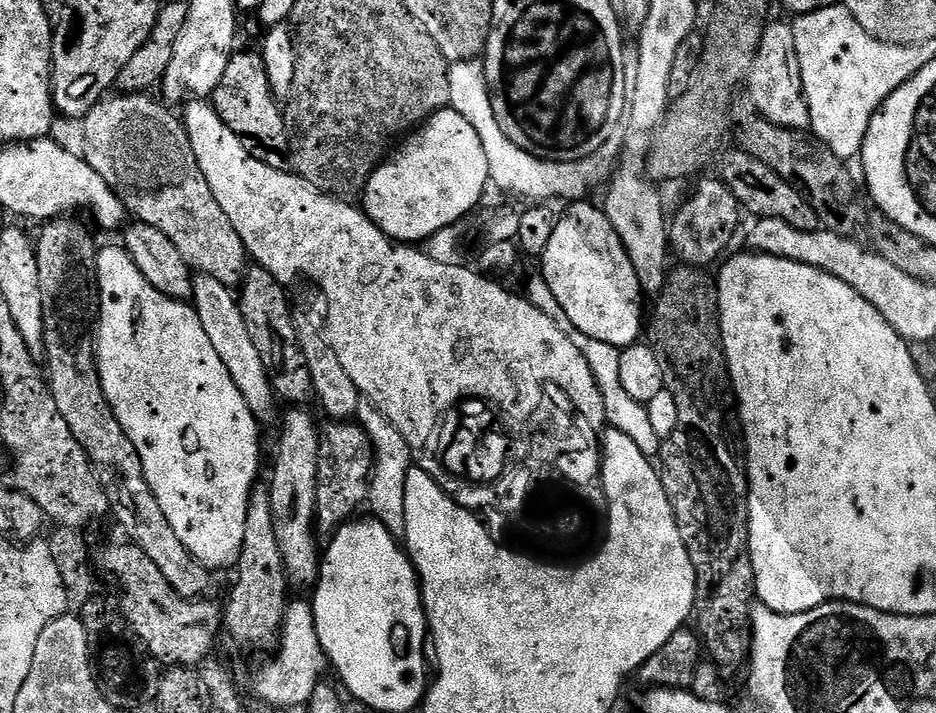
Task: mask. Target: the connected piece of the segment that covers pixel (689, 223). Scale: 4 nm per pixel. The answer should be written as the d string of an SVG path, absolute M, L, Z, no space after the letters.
M719 178L703 180L701 179L699 181L701 184L693 190L692 197L677 210L676 217L671 217L668 243L671 251L675 255L677 252L684 259L681 261L685 265L707 269L712 266L708 264L715 265L729 251L727 248L731 246L732 239L740 228L742 209L738 198L728 189L723 180Z

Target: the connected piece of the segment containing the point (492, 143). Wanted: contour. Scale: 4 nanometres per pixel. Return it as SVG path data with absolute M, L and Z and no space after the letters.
M479 59L463 60L457 64L452 64L448 73L450 74L450 106L458 114L462 114L462 118L466 118L466 122L470 122L470 126L474 126L474 131L477 132L478 138L482 140L482 150L486 150L489 181L493 185L497 184L502 191L509 192L512 195L509 197L519 198L524 202L552 202L555 201L554 198L557 196L560 200L568 200L567 202L580 202L587 197L584 195L591 188L596 187L604 179L604 181L607 181L613 175L614 169L622 156L622 140L619 135L610 137L597 152L581 160L539 160L534 154L519 148L502 130L502 126L494 114L494 106L486 82L486 70Z

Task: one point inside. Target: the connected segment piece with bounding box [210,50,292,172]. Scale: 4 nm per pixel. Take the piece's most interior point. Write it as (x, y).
(244, 100)

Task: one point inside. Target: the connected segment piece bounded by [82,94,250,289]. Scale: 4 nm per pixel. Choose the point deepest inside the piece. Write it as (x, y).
(142, 149)

